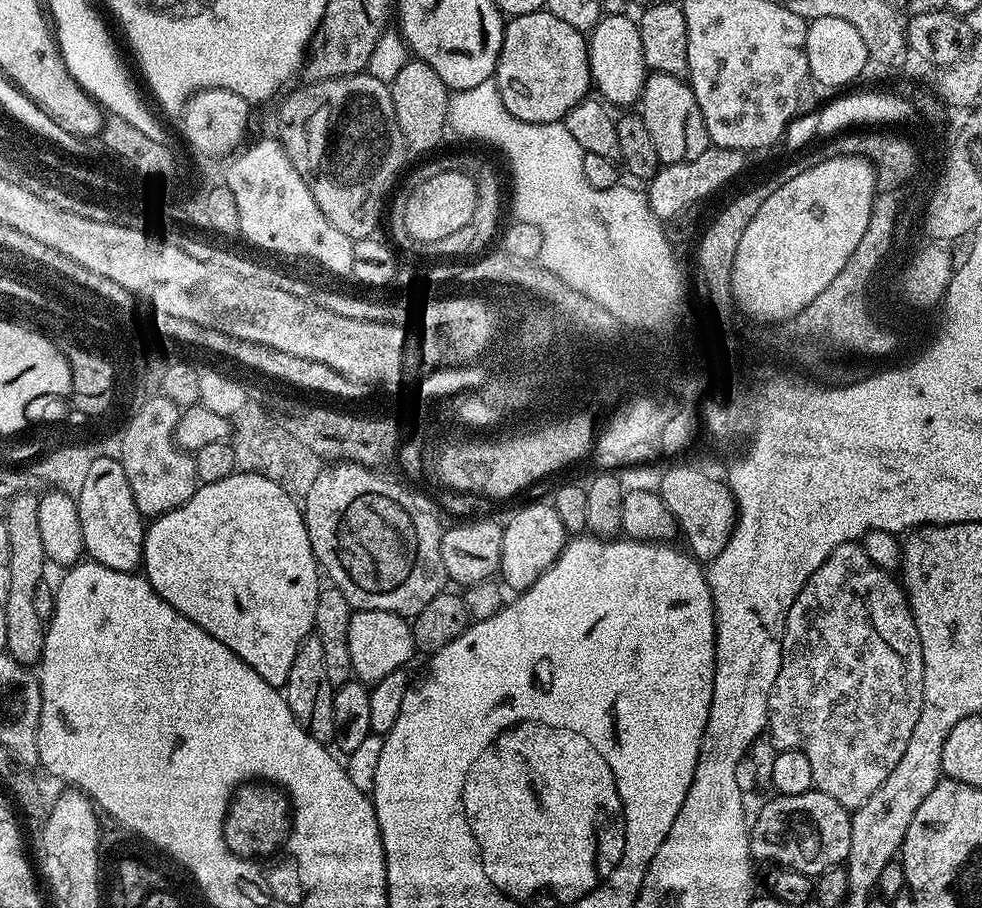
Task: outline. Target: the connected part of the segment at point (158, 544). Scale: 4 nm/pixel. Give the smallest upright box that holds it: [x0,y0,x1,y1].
[142,471,322,689]

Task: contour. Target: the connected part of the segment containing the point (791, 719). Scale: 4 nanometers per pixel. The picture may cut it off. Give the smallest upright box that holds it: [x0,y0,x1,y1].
[767,542,924,810]

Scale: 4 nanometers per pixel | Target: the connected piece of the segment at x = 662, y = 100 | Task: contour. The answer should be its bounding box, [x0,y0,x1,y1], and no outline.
[640,72,709,165]

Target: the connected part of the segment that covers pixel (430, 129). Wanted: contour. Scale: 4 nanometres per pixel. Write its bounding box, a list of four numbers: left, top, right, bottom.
[390,58,450,153]

